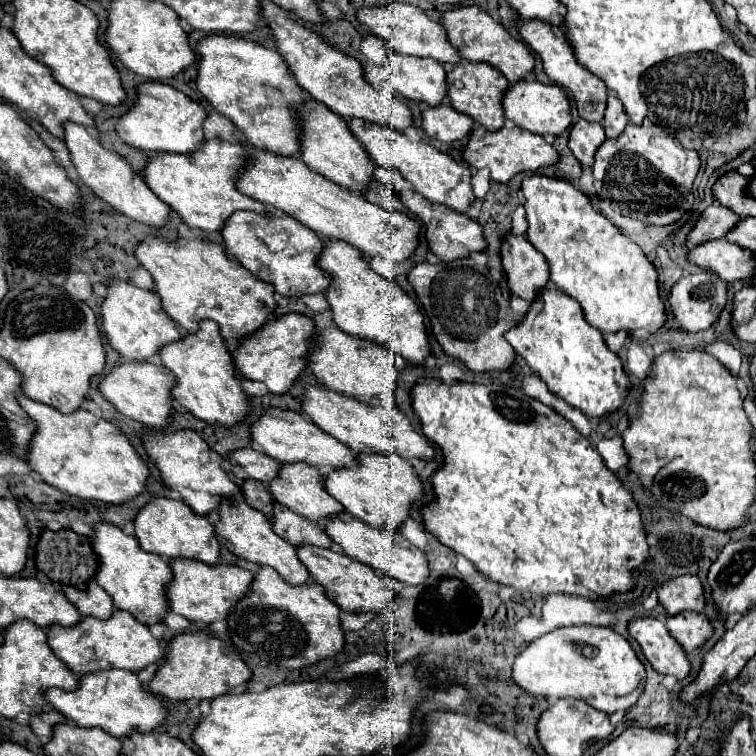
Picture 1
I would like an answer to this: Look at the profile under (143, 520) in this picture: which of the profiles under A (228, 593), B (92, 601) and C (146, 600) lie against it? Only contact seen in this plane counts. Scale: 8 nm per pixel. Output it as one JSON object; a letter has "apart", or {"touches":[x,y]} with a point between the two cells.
{"A":{"touches":[195,560]},"B":"apart","C":{"touches":[148,550]}}

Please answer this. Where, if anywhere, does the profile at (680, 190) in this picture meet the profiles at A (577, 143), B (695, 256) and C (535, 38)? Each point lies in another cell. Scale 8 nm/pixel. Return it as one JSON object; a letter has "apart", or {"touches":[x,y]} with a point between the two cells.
{"A":{"touches":[601,143]},"B":"apart","C":{"touches":[605,107]}}

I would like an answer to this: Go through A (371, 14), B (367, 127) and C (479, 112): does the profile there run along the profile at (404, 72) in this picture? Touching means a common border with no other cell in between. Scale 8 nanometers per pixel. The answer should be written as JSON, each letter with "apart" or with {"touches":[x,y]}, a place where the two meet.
{"A":{"touches":[417,56]},"B":"apart","C":{"touches":[446,87]}}

